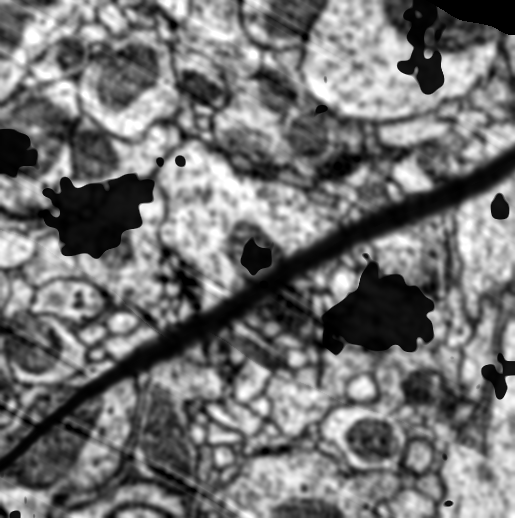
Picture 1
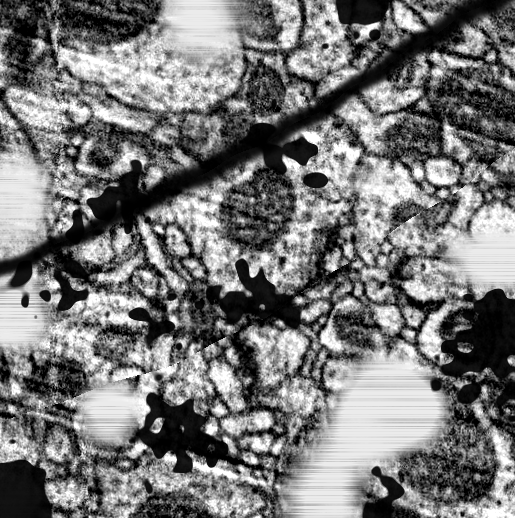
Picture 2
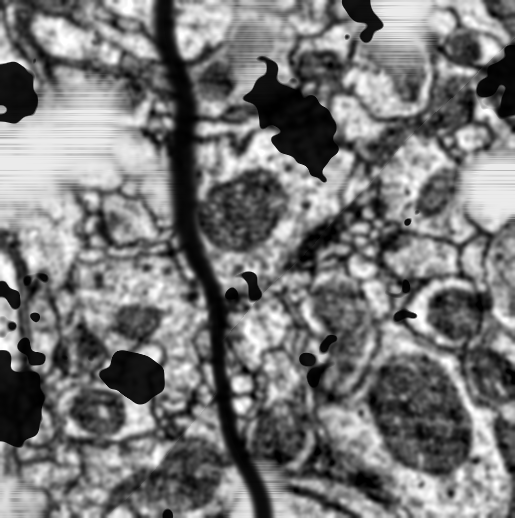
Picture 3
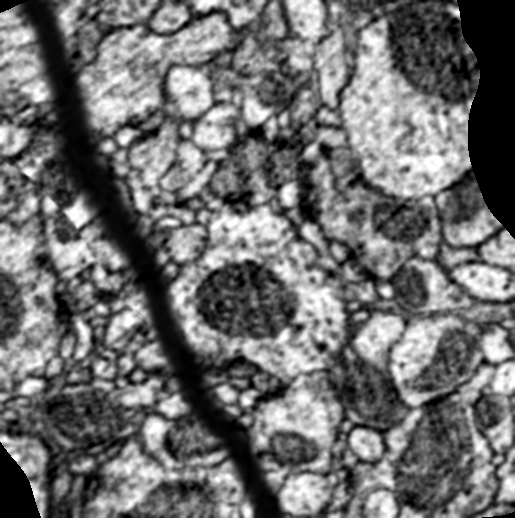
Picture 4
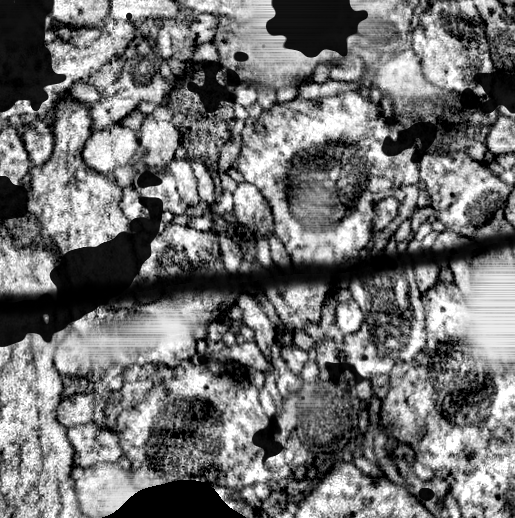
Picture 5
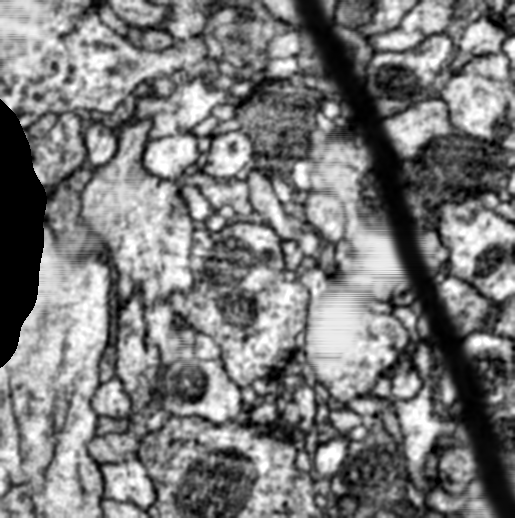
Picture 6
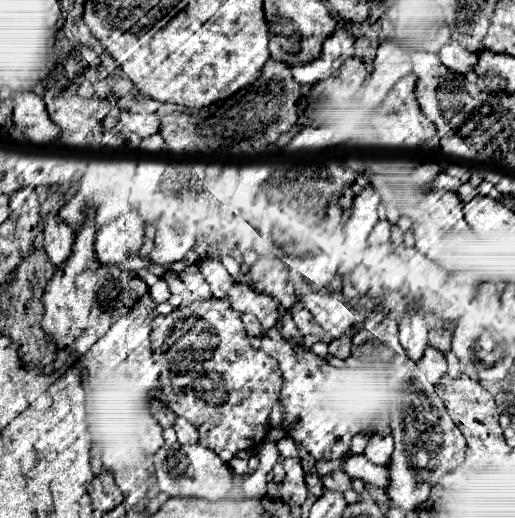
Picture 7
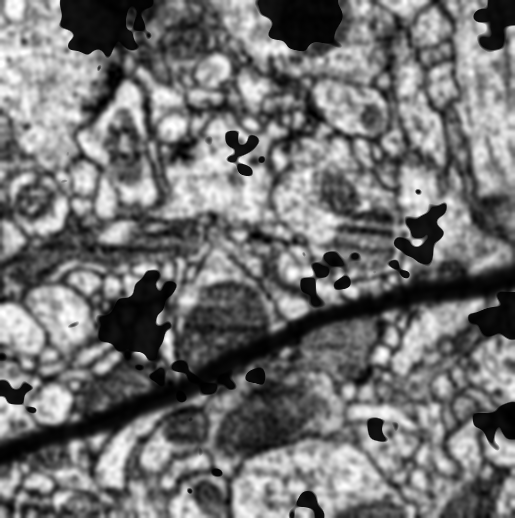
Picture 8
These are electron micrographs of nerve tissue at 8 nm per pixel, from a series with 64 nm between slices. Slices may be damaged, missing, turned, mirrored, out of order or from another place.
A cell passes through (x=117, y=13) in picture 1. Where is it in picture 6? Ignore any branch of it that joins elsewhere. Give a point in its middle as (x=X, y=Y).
(x=482, y=38)

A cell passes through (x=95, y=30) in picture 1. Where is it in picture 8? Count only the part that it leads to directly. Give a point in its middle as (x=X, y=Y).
(x=37, y=482)

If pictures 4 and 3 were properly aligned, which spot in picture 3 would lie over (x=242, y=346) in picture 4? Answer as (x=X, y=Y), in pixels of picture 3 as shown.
(x=285, y=233)

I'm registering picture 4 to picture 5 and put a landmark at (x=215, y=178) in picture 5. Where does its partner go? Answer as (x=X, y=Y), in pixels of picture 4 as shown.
(x=198, y=200)

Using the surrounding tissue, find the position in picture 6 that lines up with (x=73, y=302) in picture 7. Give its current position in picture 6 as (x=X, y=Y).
(x=112, y=207)

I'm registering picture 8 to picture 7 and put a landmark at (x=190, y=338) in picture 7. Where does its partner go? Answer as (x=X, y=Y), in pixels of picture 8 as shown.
(x=367, y=248)

